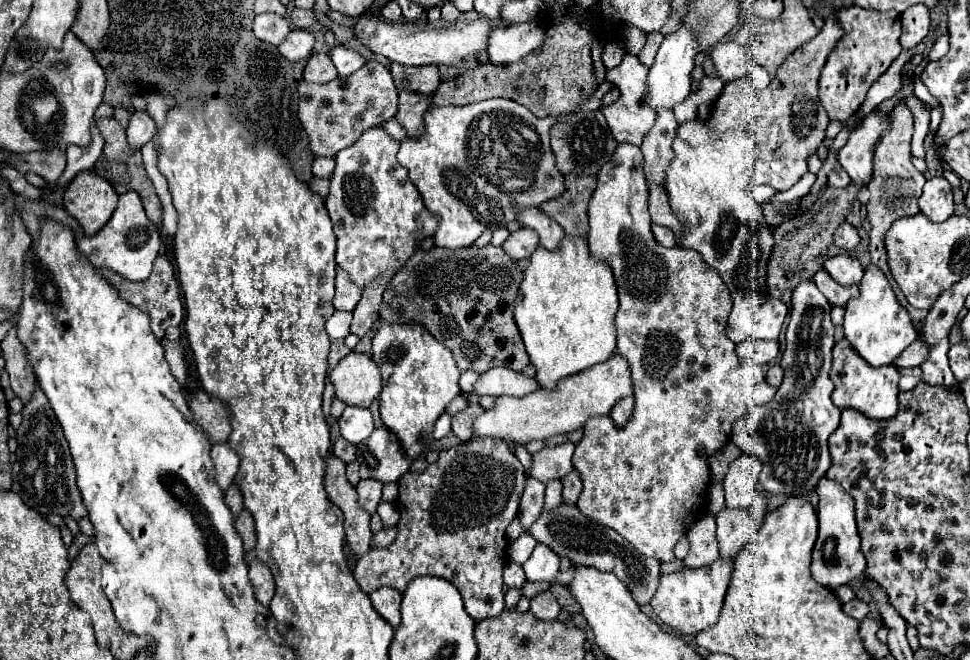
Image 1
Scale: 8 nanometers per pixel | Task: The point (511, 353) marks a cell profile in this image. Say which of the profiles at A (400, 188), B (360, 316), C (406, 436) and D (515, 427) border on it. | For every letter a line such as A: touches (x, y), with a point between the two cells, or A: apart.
A: touches (405, 265)
B: touches (381, 302)
C: touches (431, 334)
D: apart

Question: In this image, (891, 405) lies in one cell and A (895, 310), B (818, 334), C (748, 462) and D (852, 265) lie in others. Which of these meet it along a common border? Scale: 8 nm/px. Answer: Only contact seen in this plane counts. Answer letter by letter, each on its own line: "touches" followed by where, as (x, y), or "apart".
A: touches (863, 357)
B: touches (832, 380)
C: apart
D: apart

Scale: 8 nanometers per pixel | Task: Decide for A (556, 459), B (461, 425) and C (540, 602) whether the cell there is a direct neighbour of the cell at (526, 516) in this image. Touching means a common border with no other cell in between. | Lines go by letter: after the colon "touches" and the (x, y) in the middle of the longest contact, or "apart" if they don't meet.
A: touches (537, 480)
B: apart
C: apart

